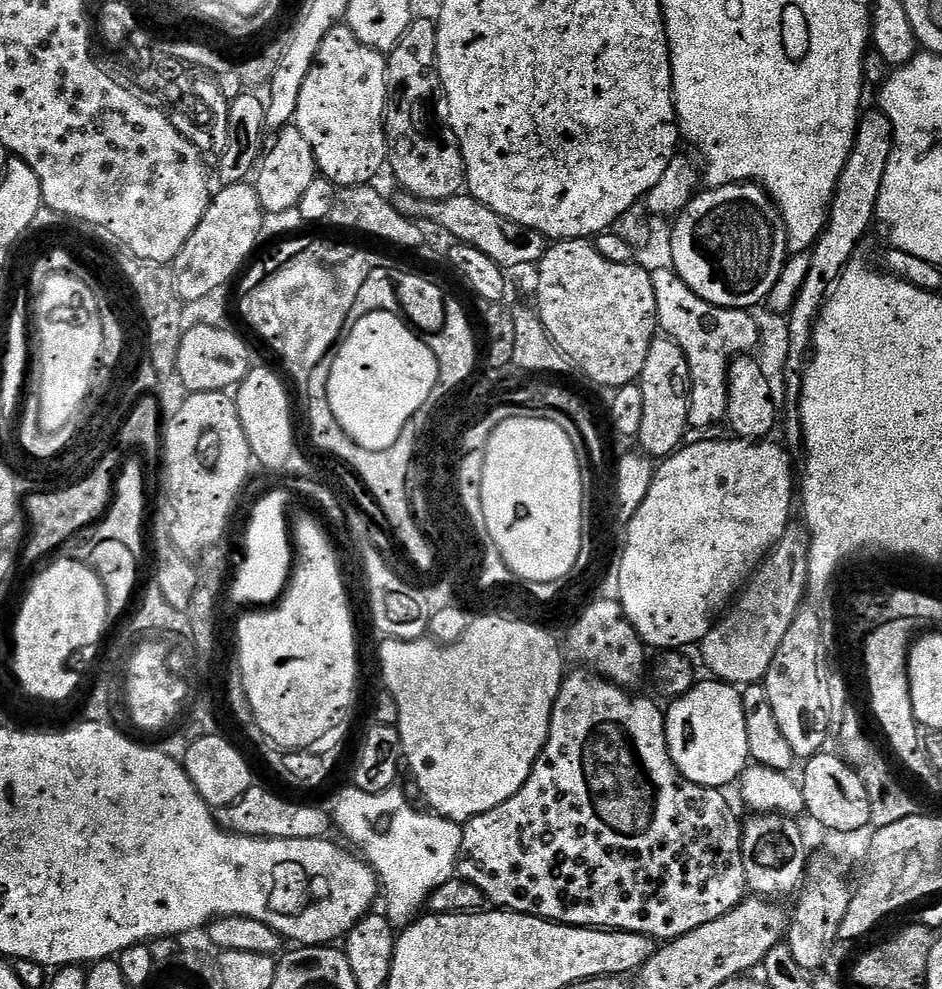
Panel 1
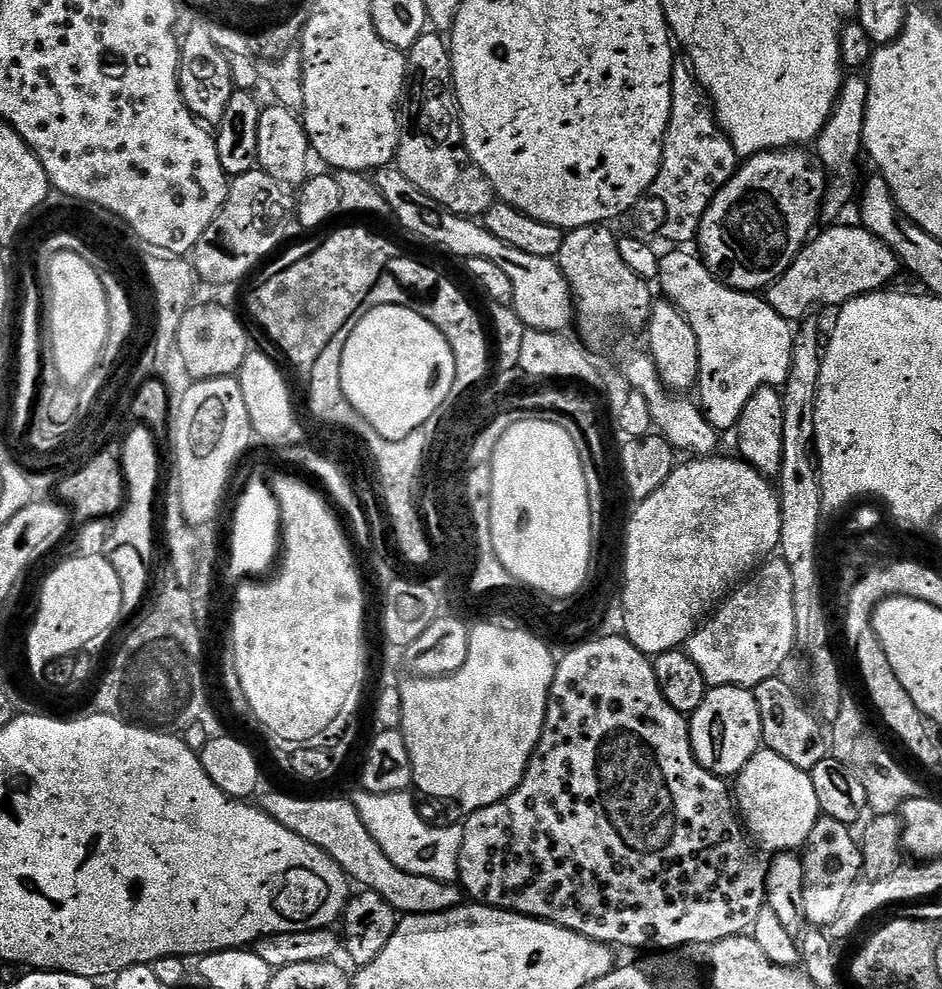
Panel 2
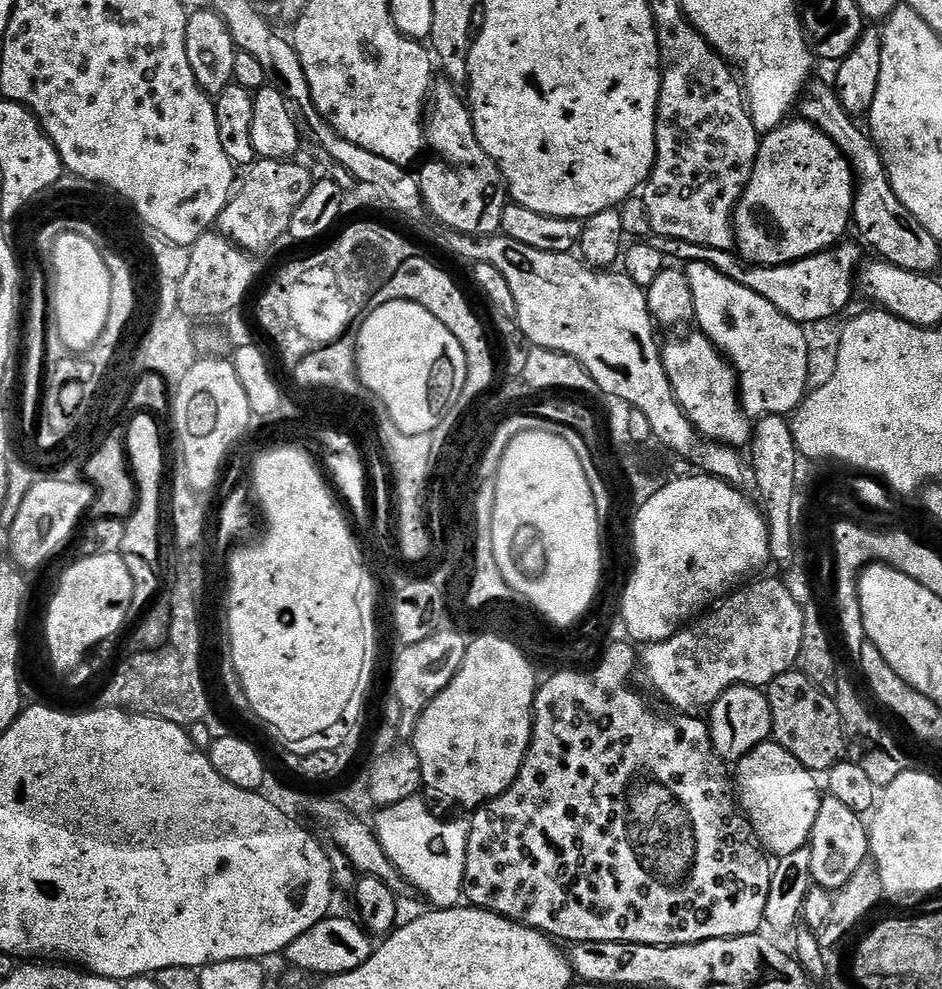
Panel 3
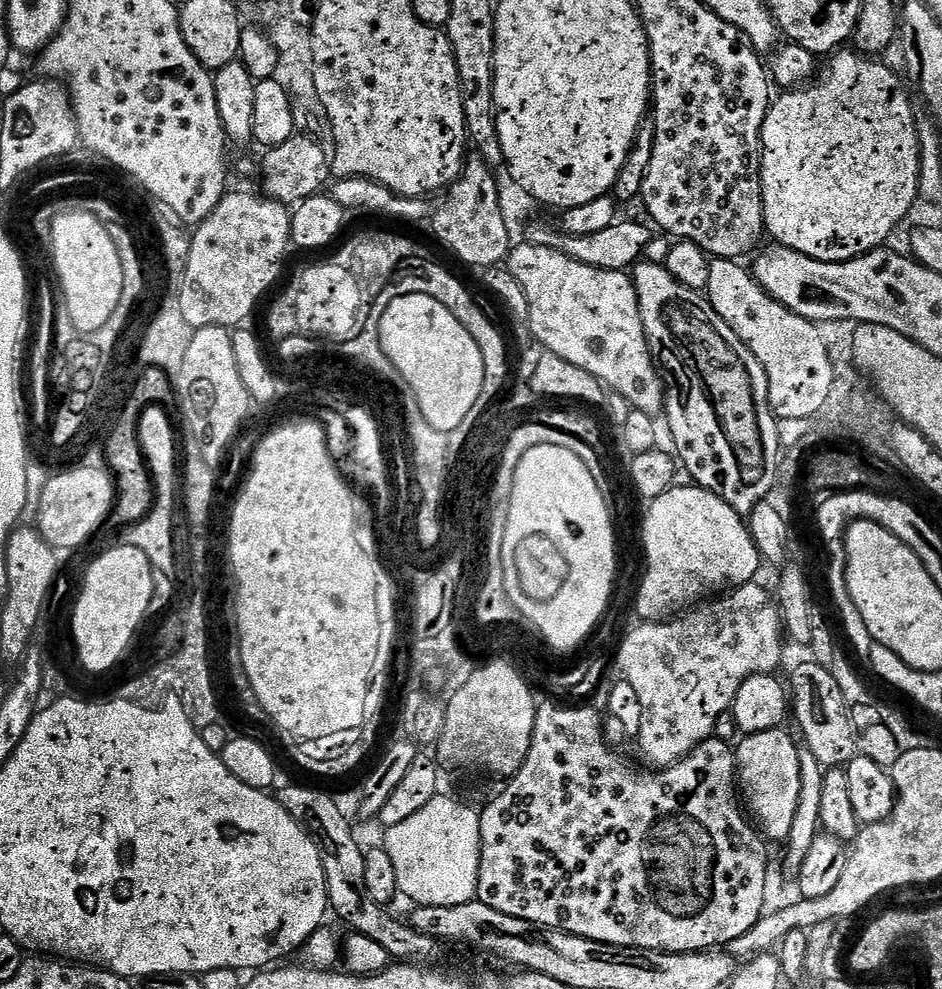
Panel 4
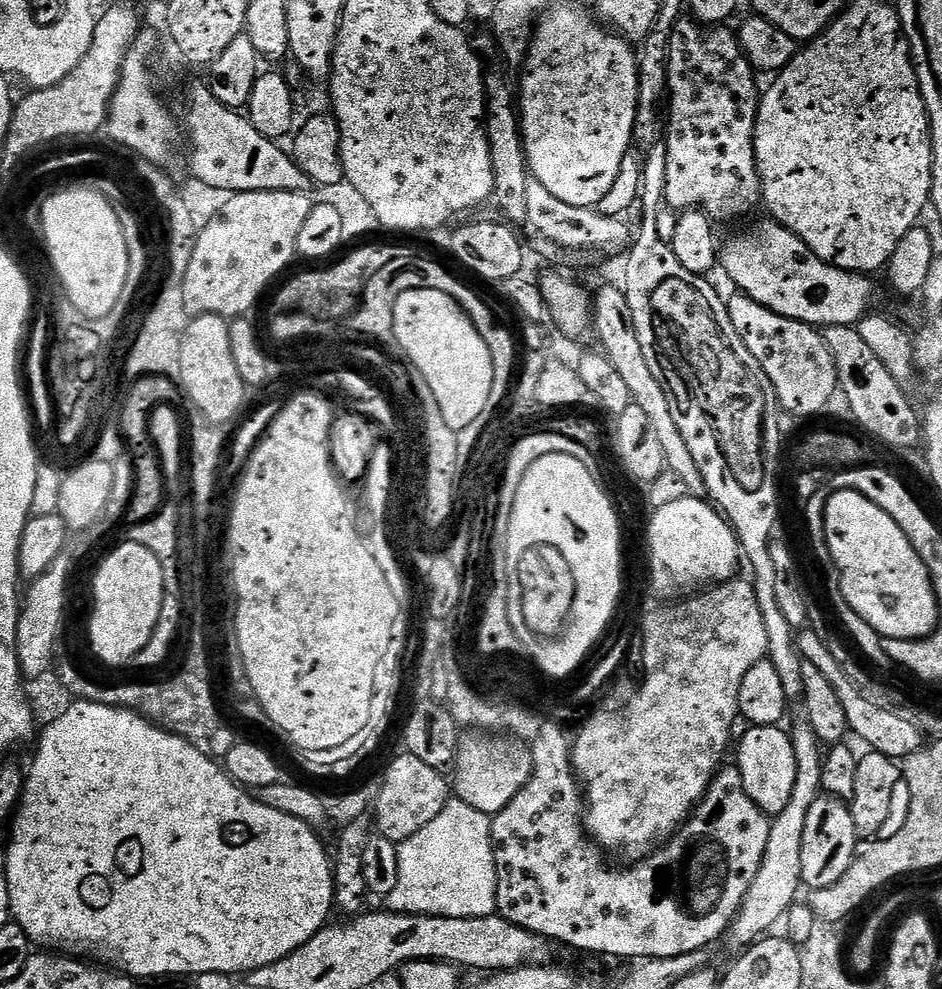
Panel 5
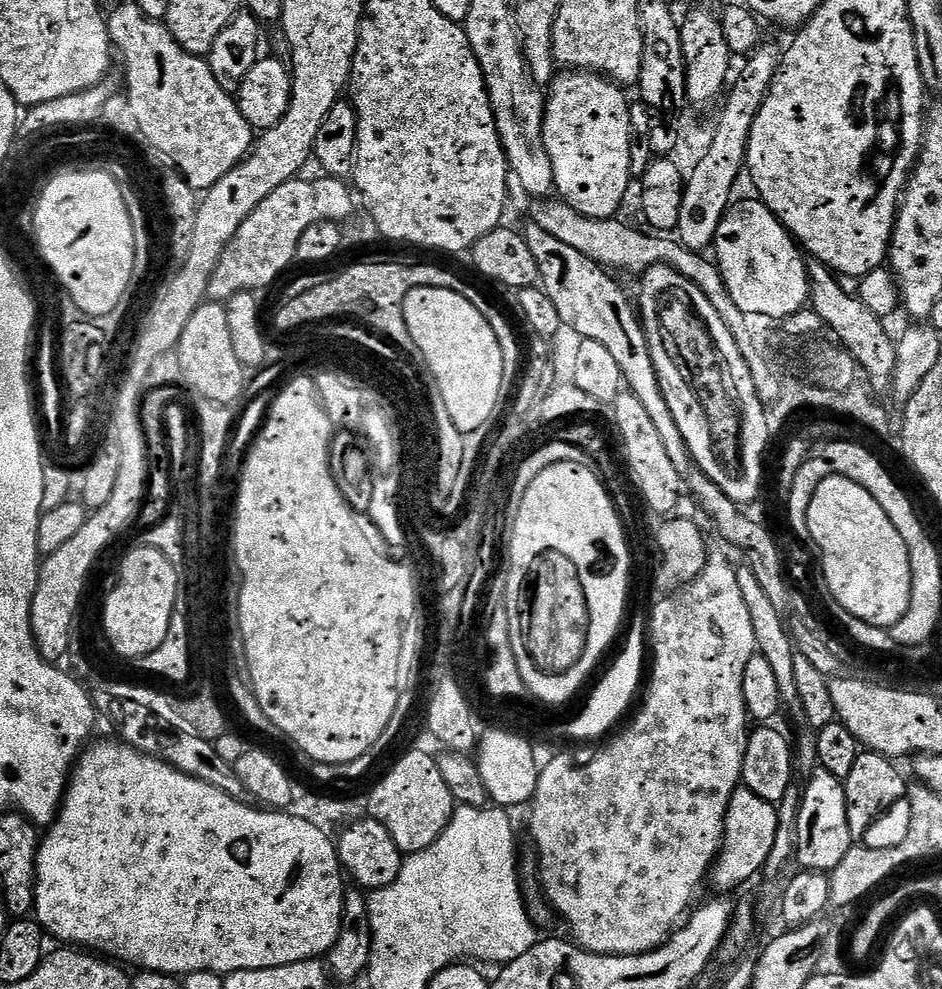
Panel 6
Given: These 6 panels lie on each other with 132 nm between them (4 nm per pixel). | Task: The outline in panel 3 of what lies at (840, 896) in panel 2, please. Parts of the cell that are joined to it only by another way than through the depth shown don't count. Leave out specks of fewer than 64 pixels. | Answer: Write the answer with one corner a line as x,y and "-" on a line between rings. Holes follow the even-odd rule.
831,794
825,795
818,806
818,818
814,818
812,838
806,847
810,850
810,874
813,885
829,890
839,890
850,882
860,868
866,864
870,853
868,851
868,826
861,813
850,810
846,802
838,802

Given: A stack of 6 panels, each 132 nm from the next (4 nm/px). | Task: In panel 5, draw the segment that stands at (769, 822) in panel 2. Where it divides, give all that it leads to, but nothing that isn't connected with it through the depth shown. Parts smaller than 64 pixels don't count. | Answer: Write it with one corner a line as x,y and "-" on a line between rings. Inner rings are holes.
752,726
740,740
740,753
735,763
742,774
742,786
746,794
770,818
786,809
795,782
795,754
791,735
780,726

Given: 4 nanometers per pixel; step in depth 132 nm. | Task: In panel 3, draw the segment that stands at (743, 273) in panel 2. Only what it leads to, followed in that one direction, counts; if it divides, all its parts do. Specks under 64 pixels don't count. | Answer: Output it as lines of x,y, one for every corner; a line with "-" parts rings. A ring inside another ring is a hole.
792,118
780,125
772,132
767,133
760,141
760,149
754,162
752,180
746,186
746,190
740,196
740,201
736,203
736,211
732,214
732,227
734,229
734,248
739,255
743,256
749,264
789,264
795,260
801,260
807,256
813,256
819,252
825,252
827,248
832,248
835,244
841,243
845,239
844,231
849,230
852,220
852,200
854,191
854,175
847,159
839,152
838,146
820,129
808,124
801,118

